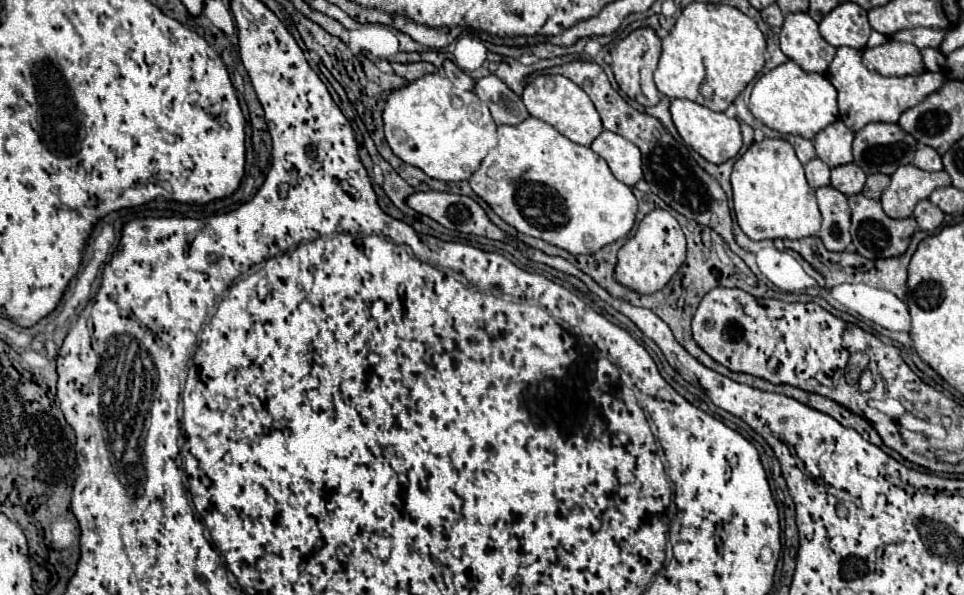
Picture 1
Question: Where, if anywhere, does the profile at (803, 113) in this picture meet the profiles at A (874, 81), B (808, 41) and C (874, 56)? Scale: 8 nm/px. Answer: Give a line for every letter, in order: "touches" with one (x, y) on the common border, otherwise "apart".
A: touches (836, 93)
B: touches (803, 69)
C: apart

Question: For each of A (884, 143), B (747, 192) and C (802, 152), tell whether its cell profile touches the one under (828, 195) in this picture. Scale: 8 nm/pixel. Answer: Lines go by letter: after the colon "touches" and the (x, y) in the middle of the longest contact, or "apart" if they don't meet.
A: apart
B: touches (819, 211)
C: apart

